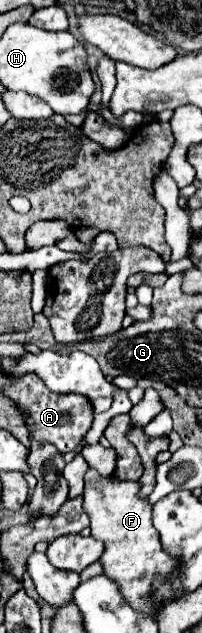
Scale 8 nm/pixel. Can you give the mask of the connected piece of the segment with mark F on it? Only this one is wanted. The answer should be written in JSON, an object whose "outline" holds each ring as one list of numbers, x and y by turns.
{"outline":[[88,469,84,475,84,509,90,515,90,529,92,529,92,537,100,539,106,543,106,551,100,557,100,563,104,567,104,575,108,575,110,579,114,579,120,589,124,599,130,601,130,605,136,611,144,611,144,613,154,613,154,617,158,615,162,605,152,605,148,595,150,595,150,585,154,581,156,575,170,575,176,571,178,561,172,559,160,545,160,537,152,525,152,505,146,503,146,499,138,497,140,491,140,483,138,481,120,481,116,477,100,477,96,473,96,469]]}

